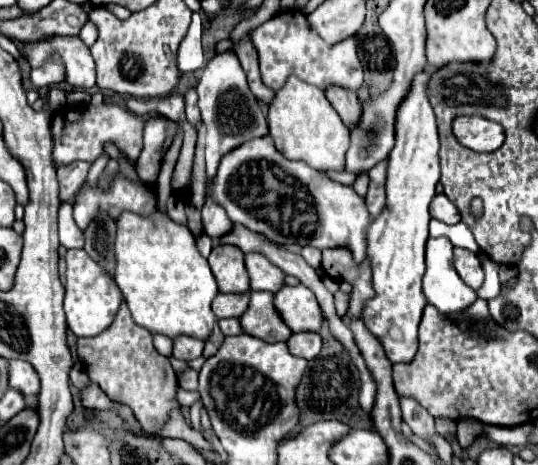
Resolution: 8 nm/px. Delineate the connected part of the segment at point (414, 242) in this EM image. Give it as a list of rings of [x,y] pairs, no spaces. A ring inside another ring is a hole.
[[[420,71],[410,83],[410,91],[396,111],[396,143],[390,151],[386,207],[368,227],[368,257],[372,261],[372,285],[376,297],[366,301],[362,319],[366,327],[378,335],[392,363],[410,361],[418,349],[418,323],[426,297],[422,295],[424,275],[424,247],[428,239],[428,205],[434,199],[436,183],[440,179],[440,141],[436,129],[436,115],[428,101],[428,83],[432,73]]]

